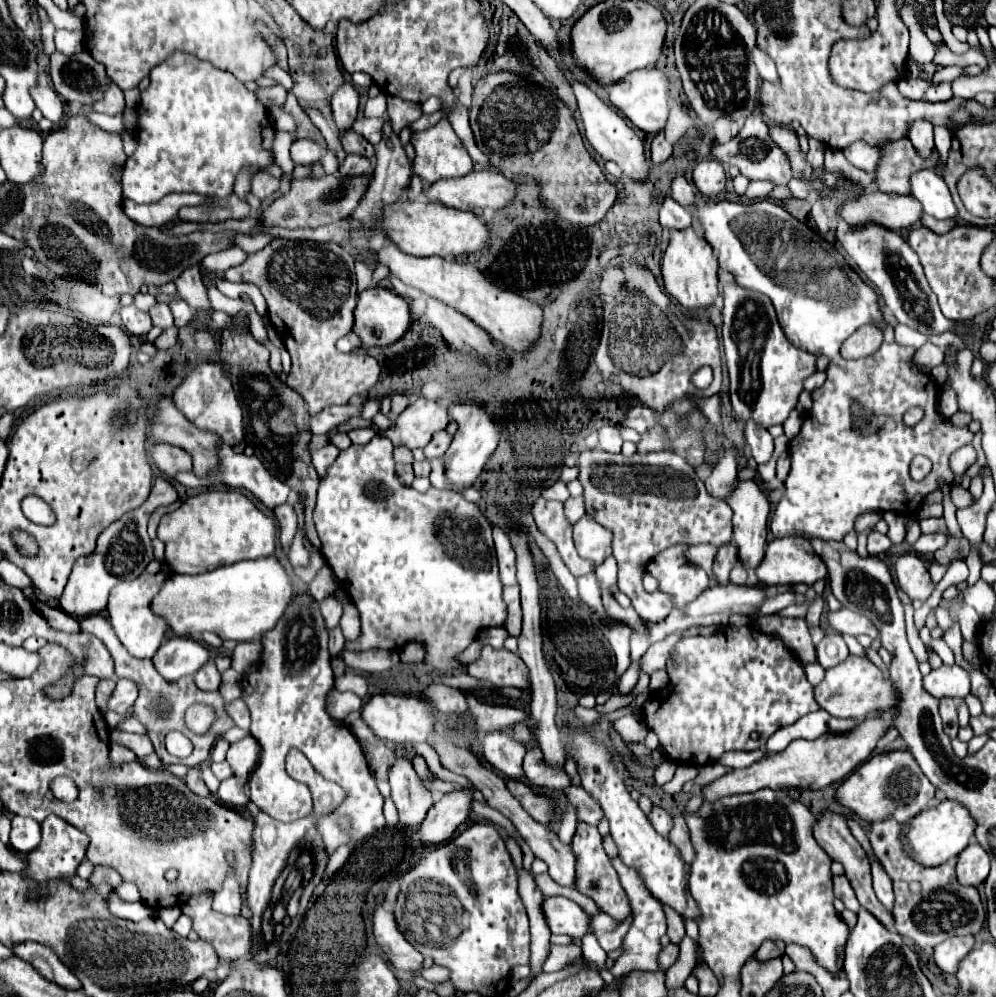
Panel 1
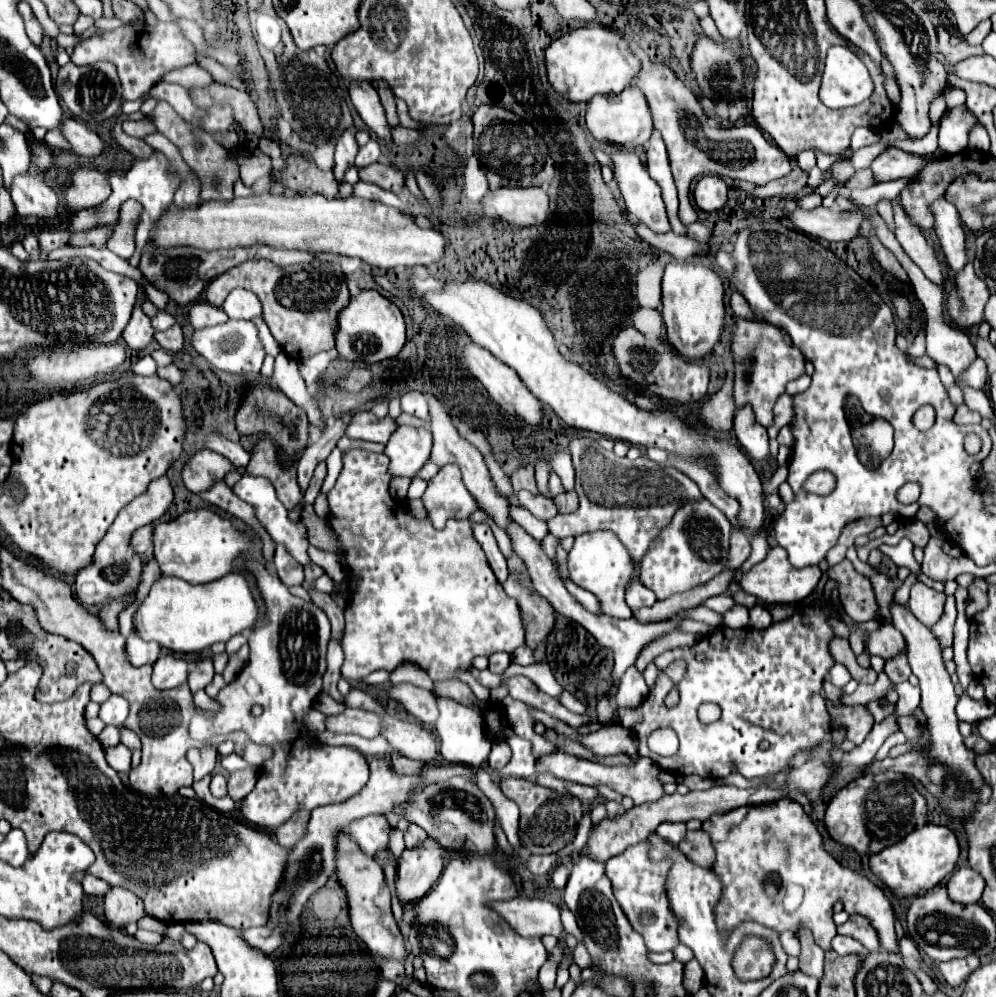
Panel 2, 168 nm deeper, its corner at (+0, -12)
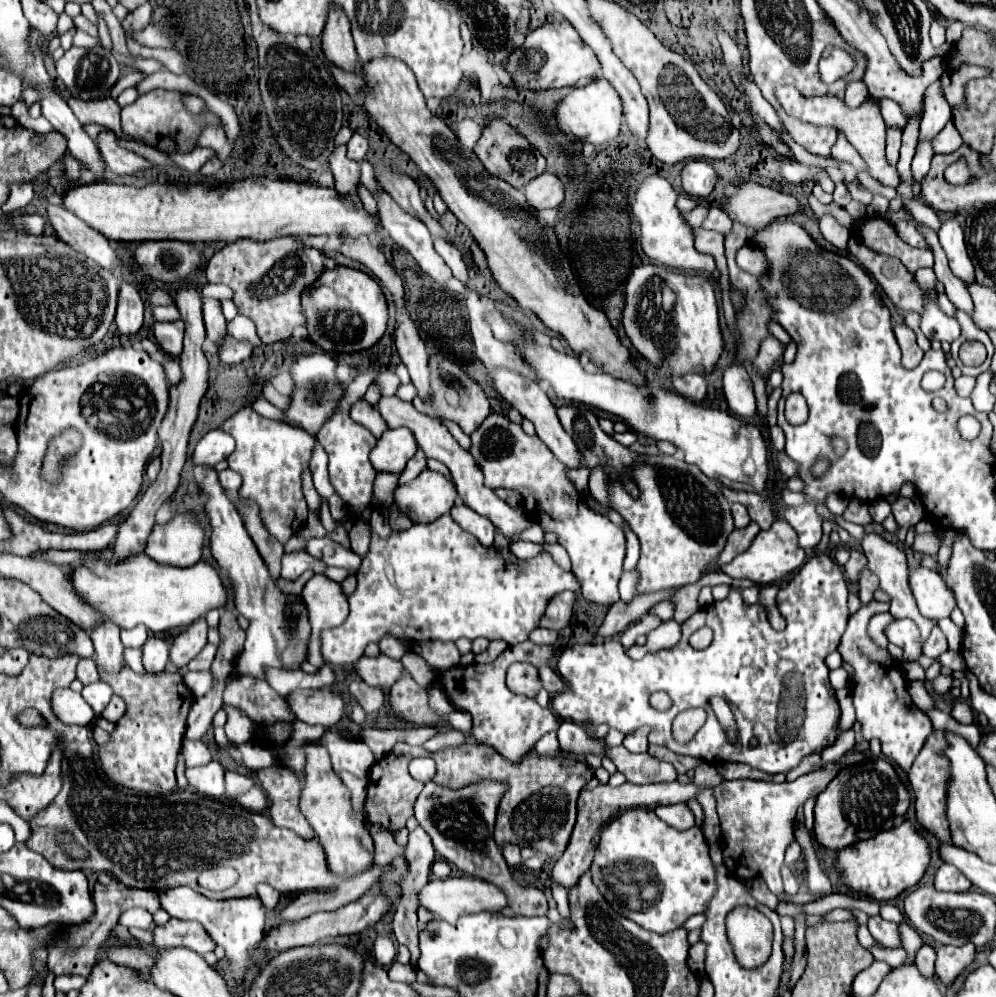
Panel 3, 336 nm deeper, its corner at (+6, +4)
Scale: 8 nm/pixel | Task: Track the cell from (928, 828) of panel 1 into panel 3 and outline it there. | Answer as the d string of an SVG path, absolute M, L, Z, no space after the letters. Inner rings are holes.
M902 822L896 828L878 832L868 840L858 840L848 848L842 848L836 856L836 872L842 882L862 896L870 896L878 902L894 900L904 890L916 886L930 864L930 846L918 830Z

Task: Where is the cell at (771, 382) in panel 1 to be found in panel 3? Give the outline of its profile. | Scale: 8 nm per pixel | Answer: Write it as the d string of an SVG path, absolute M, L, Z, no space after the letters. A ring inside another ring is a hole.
M770 336L760 344L760 352L752 362L760 370L760 374L766 376L766 372L772 370L772 364L782 356L782 352L784 352L784 344L774 336Z

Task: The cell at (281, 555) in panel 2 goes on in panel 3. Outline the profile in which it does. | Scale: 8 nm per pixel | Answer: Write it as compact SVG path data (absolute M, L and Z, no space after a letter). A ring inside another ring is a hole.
M304 550L292 552L292 554L284 554L284 558L282 558L282 578L296 580L304 570L314 570L316 574L324 574L326 572L326 564L322 560L310 556Z

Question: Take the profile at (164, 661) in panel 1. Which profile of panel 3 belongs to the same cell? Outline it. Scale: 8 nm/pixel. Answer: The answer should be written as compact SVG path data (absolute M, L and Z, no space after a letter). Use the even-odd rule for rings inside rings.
M148 638L146 644L142 646L142 662L144 662L146 672L160 674L166 668L166 664L170 662L168 652L170 652L170 646L166 640Z

